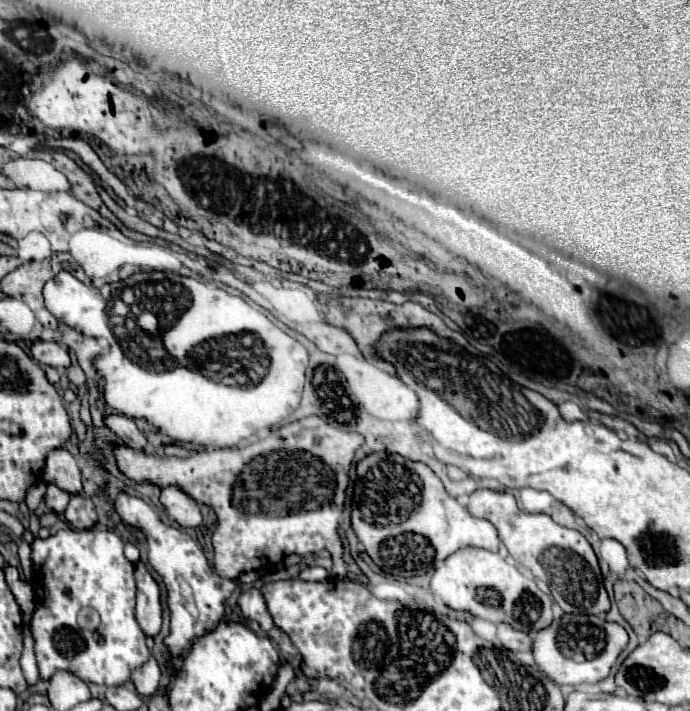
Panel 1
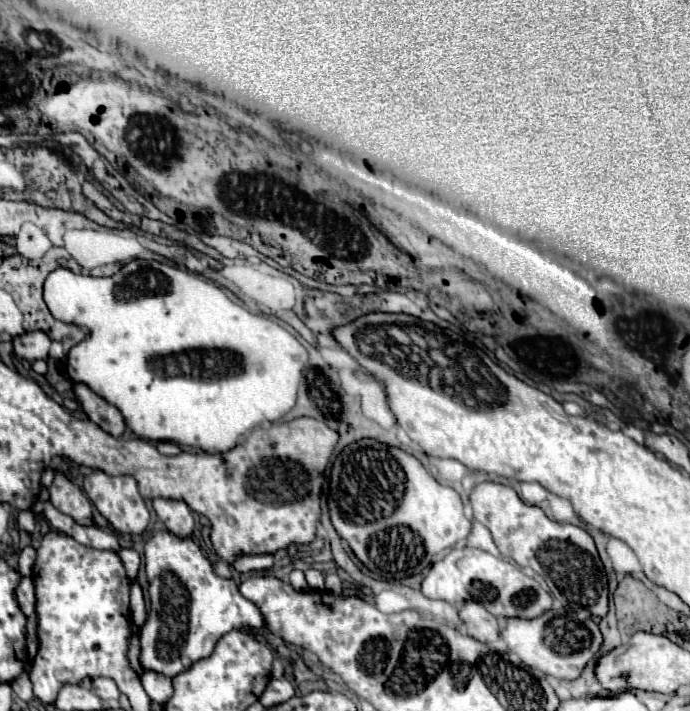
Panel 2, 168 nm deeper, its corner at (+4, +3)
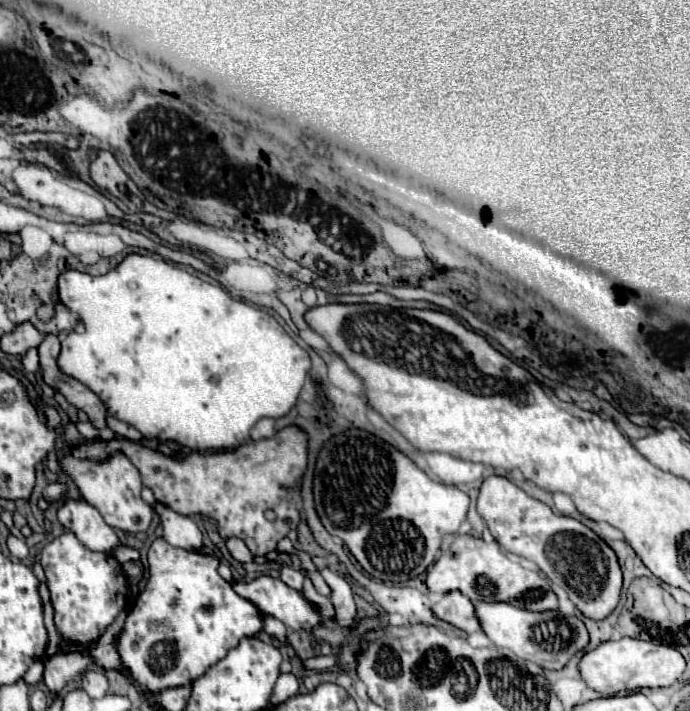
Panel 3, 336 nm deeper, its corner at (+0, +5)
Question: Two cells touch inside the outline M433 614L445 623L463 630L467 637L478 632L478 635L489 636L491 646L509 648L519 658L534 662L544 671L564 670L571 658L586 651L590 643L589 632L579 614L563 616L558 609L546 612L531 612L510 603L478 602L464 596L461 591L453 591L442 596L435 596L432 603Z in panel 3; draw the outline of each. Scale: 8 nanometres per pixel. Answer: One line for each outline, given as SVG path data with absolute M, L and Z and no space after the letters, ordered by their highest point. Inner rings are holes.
M453 591L442 596L435 596L432 603L433 614L445 623L463 630L467 637L478 632L483 635L481 622L475 610L474 601L464 596L461 591Z
M474 601L483 636L491 638L491 646L509 648L519 658L534 662L544 671L564 670L571 658L586 651L590 643L589 632L579 614L563 616L558 609L531 612L510 603Z

